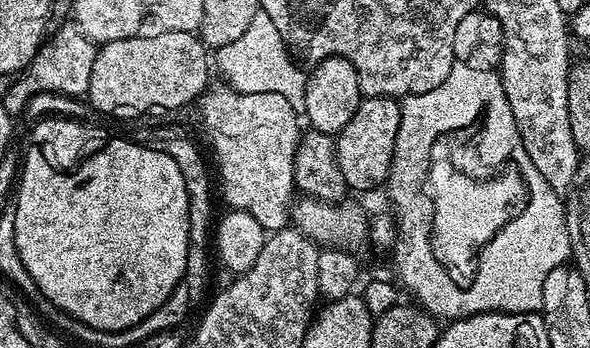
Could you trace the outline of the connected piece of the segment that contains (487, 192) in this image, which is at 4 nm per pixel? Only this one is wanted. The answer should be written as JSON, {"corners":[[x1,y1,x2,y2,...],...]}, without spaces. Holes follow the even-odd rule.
{"corners":[[447,150,447,164,439,162,437,166,433,166,429,162,427,168,427,188,429,194,435,200,437,206,437,218,443,218,443,222,457,222,459,226,455,232,455,240,451,238,449,246,443,246,443,250,447,248,447,252,441,254,465,254,467,252,467,268,469,274,455,274,455,272,443,272,449,280,455,282,455,288,465,292,473,292,475,290,475,254,483,254,487,250,491,250,491,232,511,214,519,212,519,208,523,206,523,196,529,196,533,190,525,190,525,164,517,164,513,168,513,174,507,176,505,180,499,182,491,182,491,184,477,184,471,182,463,176,459,176,451,166,449,166,449,150],[455,242,455,246,453,246]]}

